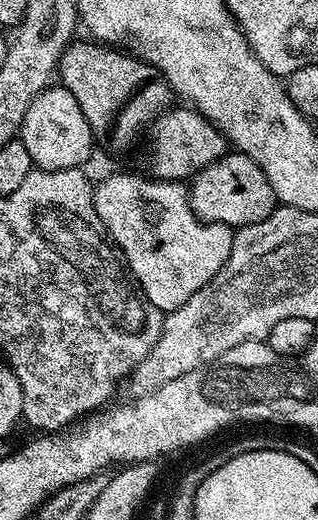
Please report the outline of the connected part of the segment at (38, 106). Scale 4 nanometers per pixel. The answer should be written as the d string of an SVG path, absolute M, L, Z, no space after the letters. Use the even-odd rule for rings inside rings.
M62 85L49 86L33 97L33 105L29 105L29 113L25 113L18 138L22 139L25 149L29 149L32 164L40 171L82 168L91 150L97 147L89 121L85 121L85 113L81 105L77 105L77 97Z

